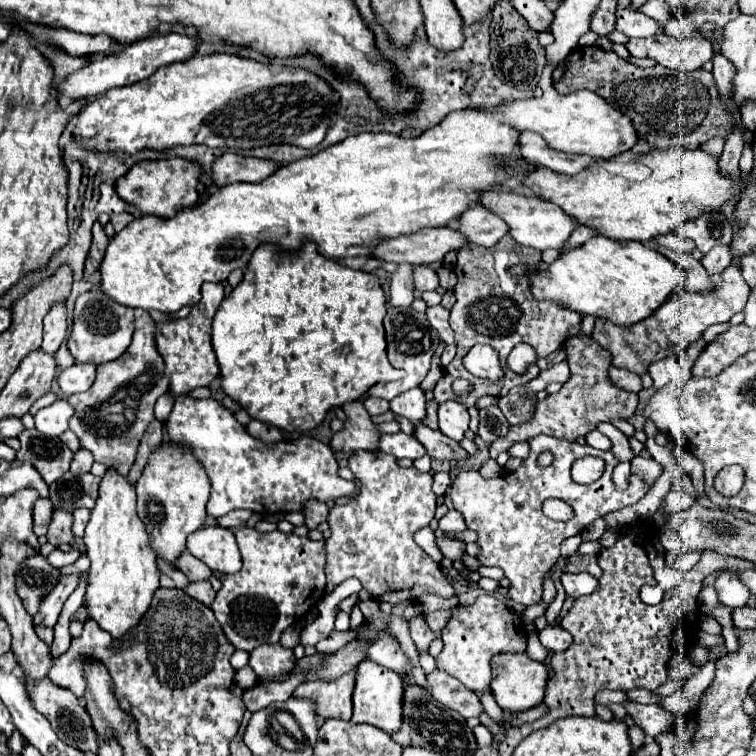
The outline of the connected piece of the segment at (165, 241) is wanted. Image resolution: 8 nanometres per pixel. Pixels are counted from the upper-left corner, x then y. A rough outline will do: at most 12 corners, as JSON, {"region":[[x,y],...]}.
{"region":[[590,91],[360,133],[138,217],[100,265],[120,305],[174,313],[260,245],[326,259],[448,227],[516,171],[636,145]]}

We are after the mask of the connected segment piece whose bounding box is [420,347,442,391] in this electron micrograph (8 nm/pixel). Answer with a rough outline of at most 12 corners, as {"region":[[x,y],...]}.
{"region":[[442,347],[432,357],[432,367],[422,381],[422,389],[434,389],[442,377],[440,353]]}

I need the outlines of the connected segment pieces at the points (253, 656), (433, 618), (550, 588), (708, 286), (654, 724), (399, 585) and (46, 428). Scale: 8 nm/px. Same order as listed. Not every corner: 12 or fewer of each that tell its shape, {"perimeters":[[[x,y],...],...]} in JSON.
{"perimeters":[[[262,645],[248,665],[258,677],[278,677],[296,665],[292,649]],[[452,609],[422,613],[432,631],[442,631]],[[552,569],[544,575],[544,595],[550,605],[556,597]],[[662,245],[656,251],[682,267],[686,291],[712,293],[716,285],[692,255]],[[628,701],[628,715],[654,739],[668,727],[668,713],[658,705]],[[382,451],[348,463],[328,509],[326,593],[356,577],[376,603],[454,597],[414,543],[433,476]],[[58,399],[34,415],[36,429],[58,437],[74,407]]]}

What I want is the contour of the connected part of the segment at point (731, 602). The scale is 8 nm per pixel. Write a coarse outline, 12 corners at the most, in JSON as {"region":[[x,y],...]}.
{"region":[[720,573],[714,587],[732,609],[748,603],[738,575]]}

